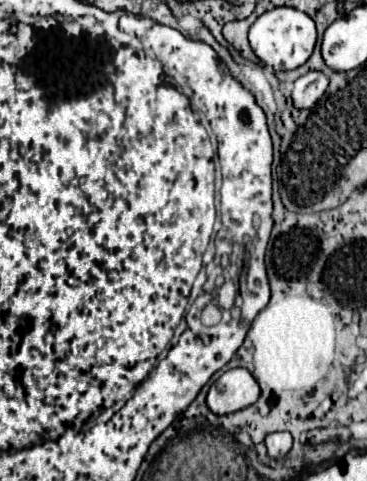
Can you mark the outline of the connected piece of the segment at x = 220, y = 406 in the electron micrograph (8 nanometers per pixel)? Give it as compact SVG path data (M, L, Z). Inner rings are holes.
M233 368L233 370L227 370L209 388L207 406L215 414L223 416L255 404L259 394L261 394L259 384L251 372L247 368ZM217 384L219 384L219 390L217 390Z

